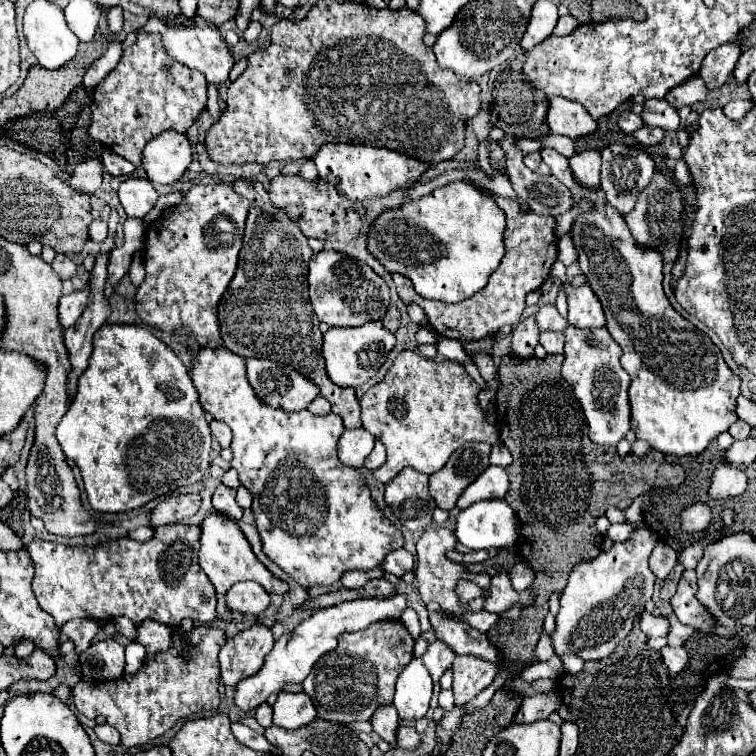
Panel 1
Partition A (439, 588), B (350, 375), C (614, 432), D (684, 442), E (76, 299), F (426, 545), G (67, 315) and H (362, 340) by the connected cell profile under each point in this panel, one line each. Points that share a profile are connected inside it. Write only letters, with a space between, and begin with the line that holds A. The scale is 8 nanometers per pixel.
A F
B H
C
D
E G

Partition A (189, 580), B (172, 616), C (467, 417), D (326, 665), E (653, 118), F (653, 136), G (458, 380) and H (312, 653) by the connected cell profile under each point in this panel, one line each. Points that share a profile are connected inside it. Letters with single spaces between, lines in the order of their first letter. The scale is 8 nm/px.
A B
C G
D
E
F
H

